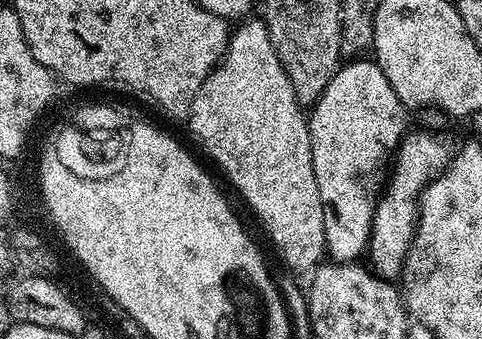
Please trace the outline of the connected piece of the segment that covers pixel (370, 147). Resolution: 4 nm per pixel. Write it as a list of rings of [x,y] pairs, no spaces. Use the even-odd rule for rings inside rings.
[[[356,57],[337,67],[320,100],[312,104],[308,119],[314,177],[324,202],[324,249],[327,258],[338,263],[351,263],[367,252],[368,238],[372,235],[372,218],[386,179],[383,167],[387,168],[393,162],[396,149],[406,134],[404,102],[394,89],[390,89],[386,73],[382,73],[371,58],[366,58]]]

